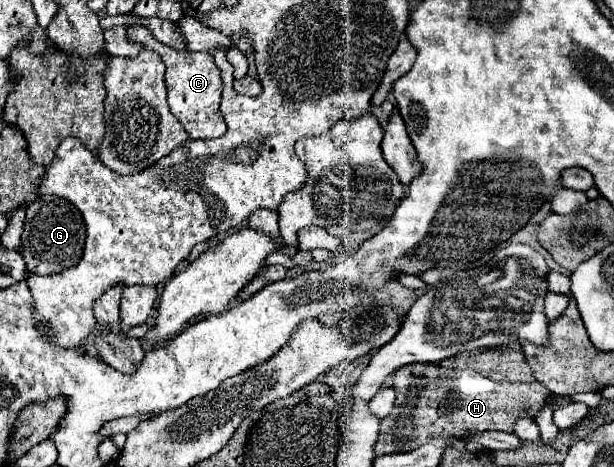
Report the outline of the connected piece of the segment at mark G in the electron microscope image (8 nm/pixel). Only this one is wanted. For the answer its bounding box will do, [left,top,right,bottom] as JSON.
[20,195,86,275]

